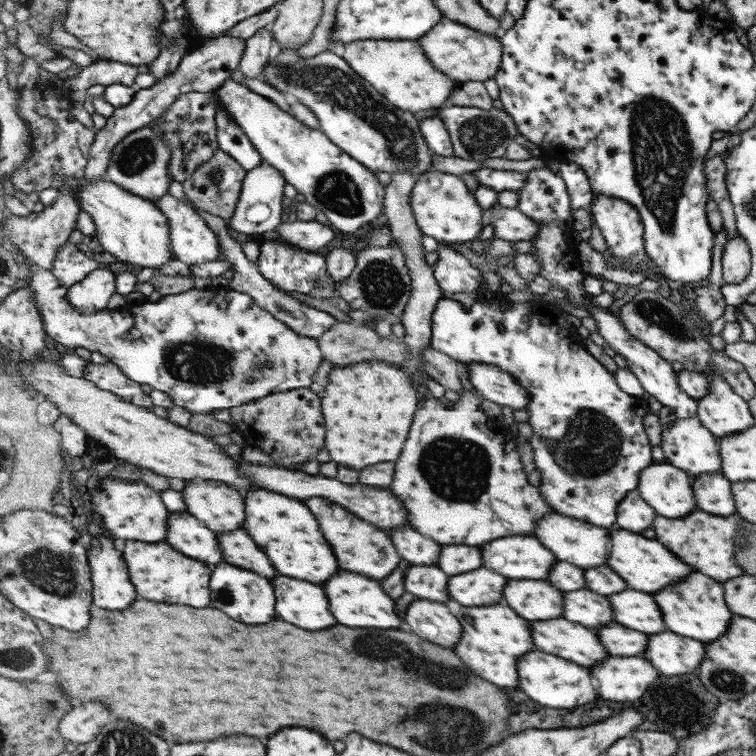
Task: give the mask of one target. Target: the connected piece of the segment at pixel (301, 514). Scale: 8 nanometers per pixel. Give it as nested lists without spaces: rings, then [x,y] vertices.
[[[269,489],[245,494],[246,523],[244,529],[267,553],[279,575],[323,585],[341,570],[339,558],[327,541],[317,516],[304,501]]]

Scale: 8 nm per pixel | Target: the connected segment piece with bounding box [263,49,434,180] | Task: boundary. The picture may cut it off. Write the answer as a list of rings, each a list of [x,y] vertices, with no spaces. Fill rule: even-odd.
[[[278,49],[275,64],[267,64],[267,68],[263,70],[263,78],[277,91],[293,95],[299,103],[313,110],[321,123],[320,130],[371,171],[389,174],[397,171],[411,171],[417,180],[424,172],[434,170],[431,169],[433,168],[431,156],[434,153],[421,131],[422,121],[415,118],[412,112],[407,112],[391,103],[368,80],[363,79],[351,68],[341,56],[326,50],[313,58],[303,59],[299,56],[297,49]]]

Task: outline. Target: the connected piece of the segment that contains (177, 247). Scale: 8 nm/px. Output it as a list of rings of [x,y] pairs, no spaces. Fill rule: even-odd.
[[[169,194],[153,202],[159,206],[159,209],[168,218],[172,251],[175,259],[182,260],[189,265],[224,259],[222,258],[222,248],[217,233],[208,227],[207,221],[195,212],[191,206],[187,206],[185,202],[177,200],[175,196]]]

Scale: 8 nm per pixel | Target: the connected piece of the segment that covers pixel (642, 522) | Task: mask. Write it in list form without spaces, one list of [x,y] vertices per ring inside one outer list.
[[[637,488],[619,503],[616,526],[640,533],[642,530],[647,530],[647,528],[653,528],[653,521],[658,515],[655,508],[641,496]]]

